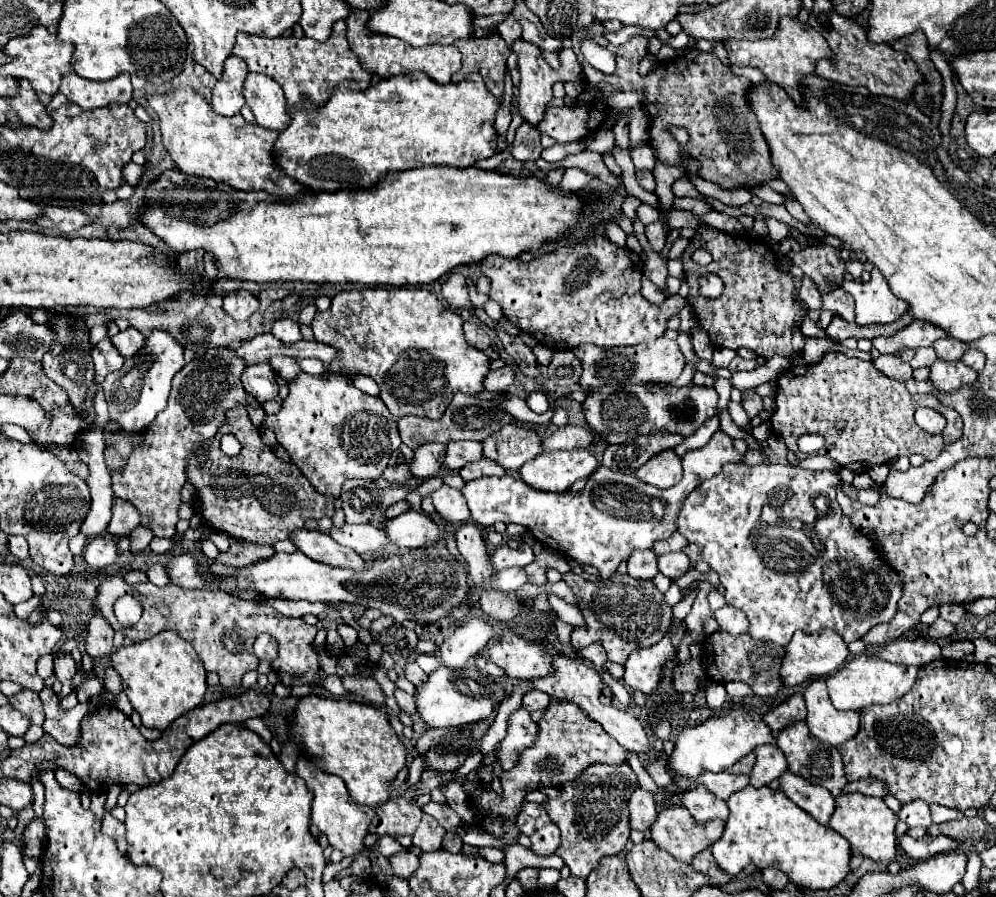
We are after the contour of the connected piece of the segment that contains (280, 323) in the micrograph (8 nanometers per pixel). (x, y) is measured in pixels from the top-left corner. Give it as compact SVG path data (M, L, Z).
M277 319L273 325L271 325L271 333L281 339L283 343L297 343L301 339L301 331L299 331L299 323L293 321L293 319Z

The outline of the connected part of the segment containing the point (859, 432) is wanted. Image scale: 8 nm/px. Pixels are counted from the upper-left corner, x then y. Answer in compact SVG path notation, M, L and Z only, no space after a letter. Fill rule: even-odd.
M827 353L817 365L785 369L777 379L775 413L771 427L781 437L789 451L803 457L797 449L797 439L805 433L825 437L825 447L819 455L827 455L843 469L867 473L875 465L885 465L897 457L923 455L927 461L935 459L949 443L961 437L961 417L957 411L941 405L933 395L911 395L905 381L885 377L873 361L845 357L843 353ZM917 407L931 407L947 417L947 427L941 435L929 435L917 427L913 413ZM843 421L845 427L837 429L835 423Z

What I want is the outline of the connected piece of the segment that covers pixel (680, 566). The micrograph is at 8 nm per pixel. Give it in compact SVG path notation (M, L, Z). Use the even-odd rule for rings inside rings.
M677 551L677 553L663 553L663 555L657 555L657 567L669 579L677 579L677 577L687 573L687 569L691 567L691 561L681 551Z

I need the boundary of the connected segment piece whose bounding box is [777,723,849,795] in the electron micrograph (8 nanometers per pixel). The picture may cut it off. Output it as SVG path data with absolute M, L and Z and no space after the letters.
M795 723L795 725L791 725L791 727L785 727L785 729L779 733L779 737L777 737L777 747L785 753L789 771L803 775L809 783L821 785L821 787L829 789L833 795L837 795L837 793L849 783L847 777L845 777L843 761L841 761L841 755L839 755L839 751L837 751L837 747L817 741L817 739L809 733L809 729L807 729L805 723Z

